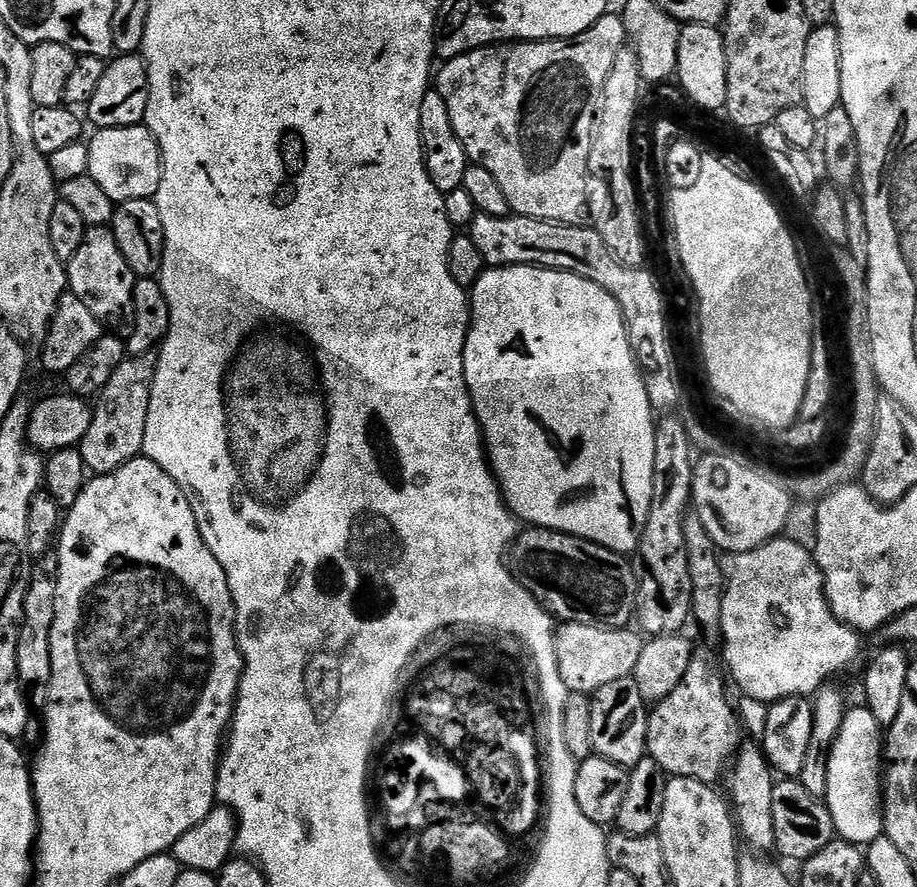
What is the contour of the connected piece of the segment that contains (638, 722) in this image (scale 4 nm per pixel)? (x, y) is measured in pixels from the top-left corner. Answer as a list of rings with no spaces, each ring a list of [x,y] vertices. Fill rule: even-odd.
[[[634,679],[619,680],[602,686],[602,690],[591,693],[590,738],[592,751],[618,766],[631,770],[638,761],[645,759],[648,751],[648,713],[650,705],[638,691]]]

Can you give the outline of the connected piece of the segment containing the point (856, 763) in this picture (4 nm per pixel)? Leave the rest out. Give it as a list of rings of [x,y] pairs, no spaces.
[[[867,706],[859,707],[845,711],[842,730],[838,730],[838,738],[828,755],[826,803],[834,818],[836,836],[847,844],[867,846],[884,835],[882,757],[886,752],[886,736]]]

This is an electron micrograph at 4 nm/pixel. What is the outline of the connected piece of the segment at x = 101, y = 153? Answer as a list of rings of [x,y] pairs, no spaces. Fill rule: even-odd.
[[[144,124],[102,128],[91,133],[88,176],[102,186],[102,191],[117,205],[131,200],[151,200],[162,182],[164,163],[154,134]]]

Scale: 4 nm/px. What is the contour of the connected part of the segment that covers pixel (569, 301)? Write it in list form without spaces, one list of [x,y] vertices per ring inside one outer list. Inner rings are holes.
[[[506,266],[505,268],[488,268],[478,278],[478,282],[472,285],[470,289],[470,311],[472,313],[472,321],[468,323],[468,337],[466,338],[466,346],[464,347],[464,377],[466,378],[468,393],[472,399],[472,405],[476,411],[476,417],[480,423],[480,431],[484,440],[488,462],[492,466],[496,483],[499,484],[500,490],[504,494],[504,503],[508,505],[508,509],[511,510],[517,521],[523,522],[525,525],[535,526],[537,528],[549,528],[555,532],[565,532],[571,536],[577,536],[583,540],[594,542],[603,548],[608,548],[611,552],[619,552],[621,554],[629,554],[628,552],[635,553],[640,547],[640,539],[644,533],[644,527],[650,518],[650,502],[652,501],[652,491],[654,490],[654,438],[656,437],[657,421],[655,419],[652,420],[654,409],[650,398],[646,394],[646,386],[640,373],[640,367],[636,365],[636,356],[632,352],[632,347],[628,341],[628,327],[626,326],[624,315],[618,306],[618,302],[609,292],[602,290],[602,286],[598,286],[578,274],[559,272],[553,268]]]

